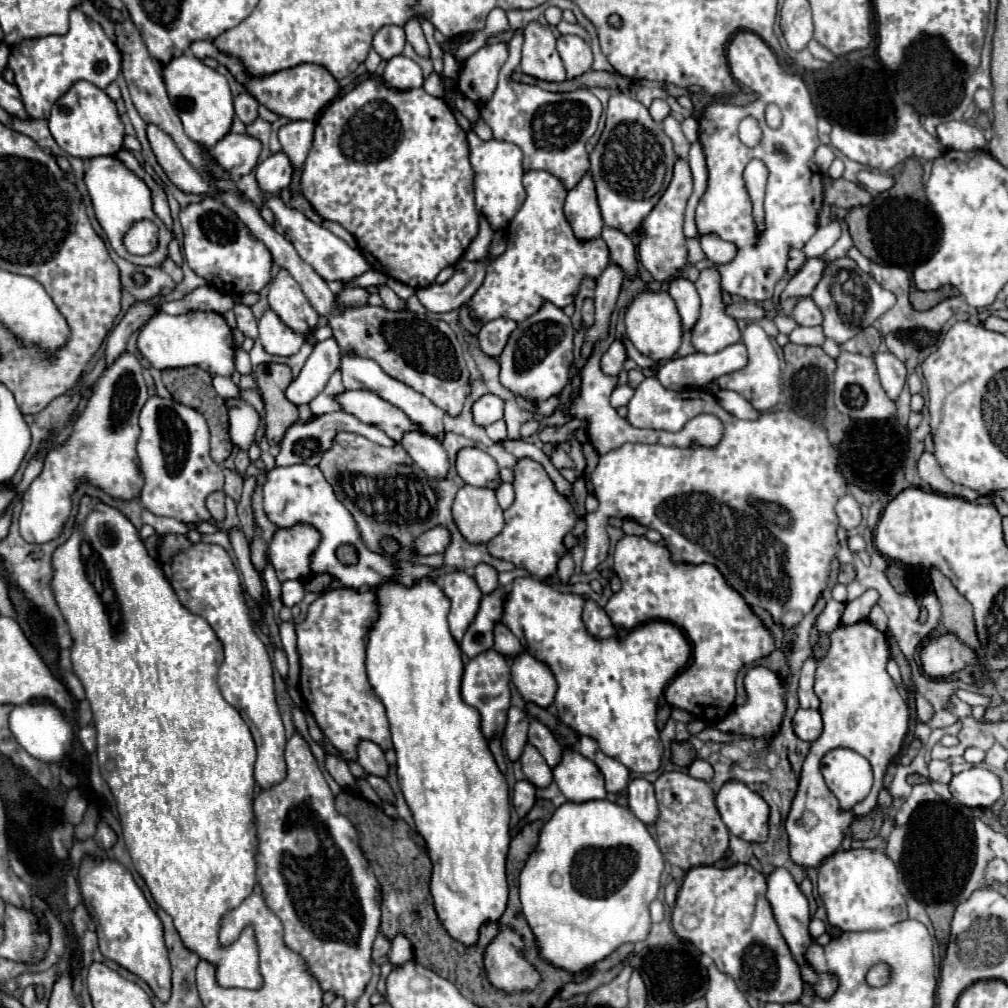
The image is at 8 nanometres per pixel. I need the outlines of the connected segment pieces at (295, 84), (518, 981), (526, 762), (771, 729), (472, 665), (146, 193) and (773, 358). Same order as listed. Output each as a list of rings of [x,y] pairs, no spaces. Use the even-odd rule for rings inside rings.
[[[194,41],[188,49],[194,57],[198,59],[204,59],[204,57],[214,57],[218,59],[218,63],[226,65],[230,69],[230,73],[246,85],[246,89],[258,99],[258,103],[266,105],[270,111],[278,113],[278,115],[284,115],[288,117],[290,121],[296,121],[296,119],[308,119],[308,121],[316,121],[320,111],[340,95],[340,85],[338,81],[334,79],[334,75],[322,67],[322,65],[316,65],[316,63],[302,63],[302,65],[296,65],[292,69],[284,69],[284,71],[278,71],[278,73],[272,73],[272,75],[266,75],[266,77],[248,77],[242,69],[242,65],[228,57],[228,55],[222,55],[220,51],[216,51],[216,47],[210,43],[210,41]]]
[[[500,927],[496,939],[486,947],[486,977],[502,991],[534,989],[540,983],[536,969],[522,957],[522,939],[508,927]]]
[[[530,743],[524,747],[524,753],[520,757],[522,771],[530,783],[534,783],[540,789],[546,789],[552,783],[552,769],[548,767],[546,759],[532,747]]]
[[[750,669],[744,677],[744,687],[748,693],[748,701],[742,707],[736,707],[724,721],[718,723],[720,731],[730,731],[736,735],[752,735],[752,737],[770,737],[778,731],[780,721],[784,717],[784,685],[770,669]]]
[[[488,649],[480,653],[478,657],[470,659],[464,677],[462,677],[462,699],[470,707],[478,709],[482,717],[482,735],[486,741],[500,737],[506,729],[508,721],[508,707],[510,707],[510,667],[504,655],[500,655],[496,649]]]
[[[92,157],[88,161],[88,169],[86,169],[86,175],[84,175],[84,183],[86,183],[86,189],[88,189],[88,195],[90,195],[90,201],[92,201],[92,207],[94,207],[94,213],[96,213],[96,219],[98,223],[102,225],[112,249],[126,261],[134,263],[134,265],[150,265],[150,267],[158,267],[166,255],[168,255],[168,243],[172,239],[172,235],[168,233],[168,229],[162,225],[162,221],[154,215],[152,211],[152,199],[150,199],[150,189],[144,185],[142,179],[138,179],[134,173],[130,173],[126,169],[126,165],[118,159],[118,157]],[[138,219],[150,219],[152,223],[156,223],[158,227],[158,247],[150,253],[150,255],[144,255],[144,257],[136,257],[136,255],[130,255],[124,245],[122,245],[122,235],[128,231],[130,223],[138,221]]]
[[[752,323],[752,325],[748,325],[744,329],[742,341],[748,347],[748,365],[744,369],[740,369],[740,371],[734,371],[734,373],[718,377],[716,383],[718,383],[720,389],[730,389],[730,391],[736,391],[742,397],[746,397],[754,405],[754,409],[758,409],[762,413],[770,411],[780,401],[780,395],[782,395],[782,387],[780,387],[780,359],[778,359],[774,347],[770,343],[770,337],[756,323]]]

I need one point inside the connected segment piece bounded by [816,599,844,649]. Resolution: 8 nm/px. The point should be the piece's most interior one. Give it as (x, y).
(829, 619)

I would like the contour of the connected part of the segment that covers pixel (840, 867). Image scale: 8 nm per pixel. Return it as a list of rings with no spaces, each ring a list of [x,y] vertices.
[[[836,851],[820,865],[818,891],[824,899],[828,921],[842,931],[886,929],[908,917],[906,901],[898,889],[898,871],[882,851]]]

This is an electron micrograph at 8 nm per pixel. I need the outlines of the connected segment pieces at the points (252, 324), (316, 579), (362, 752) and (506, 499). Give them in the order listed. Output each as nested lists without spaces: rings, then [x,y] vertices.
[[[236,305],[236,307],[234,307],[234,313],[236,313],[238,329],[240,329],[246,337],[256,339],[256,337],[258,337],[258,327],[256,327],[256,319],[254,319],[250,307],[246,307],[246,305]]]
[[[314,575],[310,581],[306,581],[306,589],[320,593],[322,589],[326,589],[330,585],[330,581],[332,581],[330,575]]]
[[[362,739],[358,743],[358,763],[364,767],[366,773],[374,773],[380,777],[386,777],[388,773],[388,763],[384,759],[384,751],[380,749],[380,745]]]
[[[500,483],[498,489],[496,489],[496,497],[498,497],[498,503],[502,509],[508,509],[514,501],[514,489],[510,483]]]

